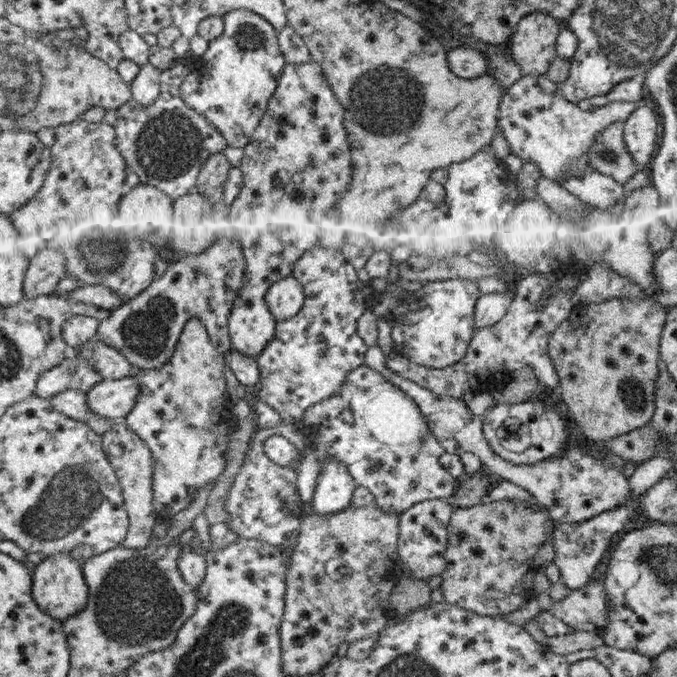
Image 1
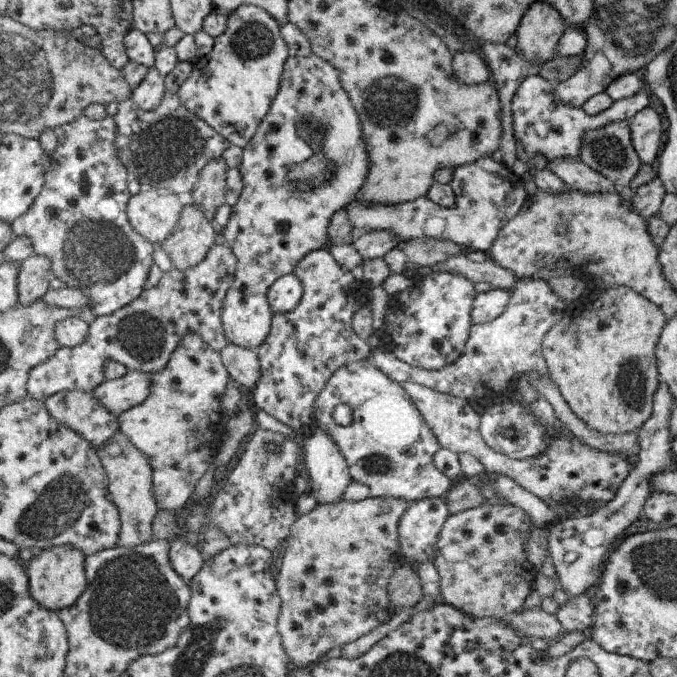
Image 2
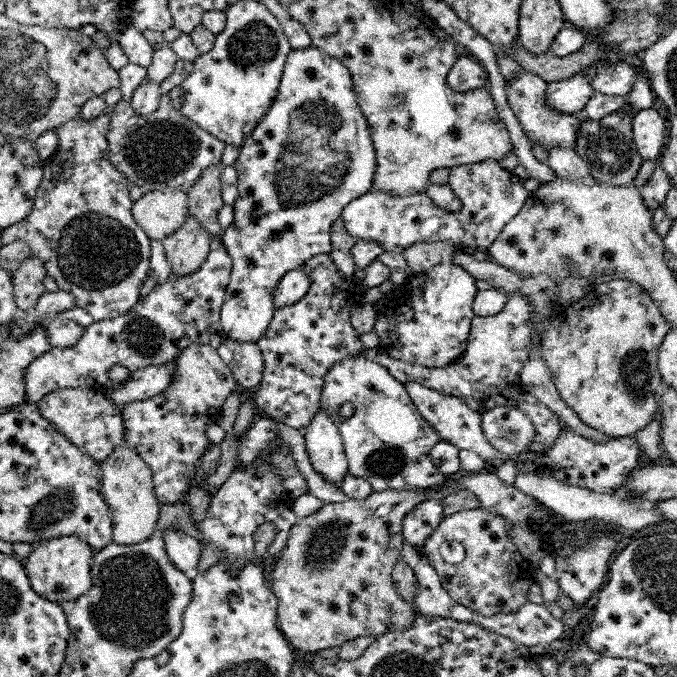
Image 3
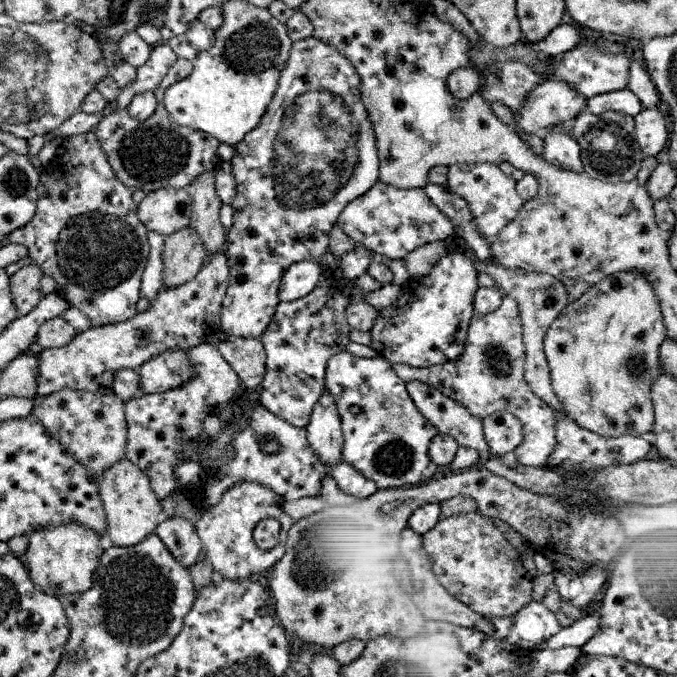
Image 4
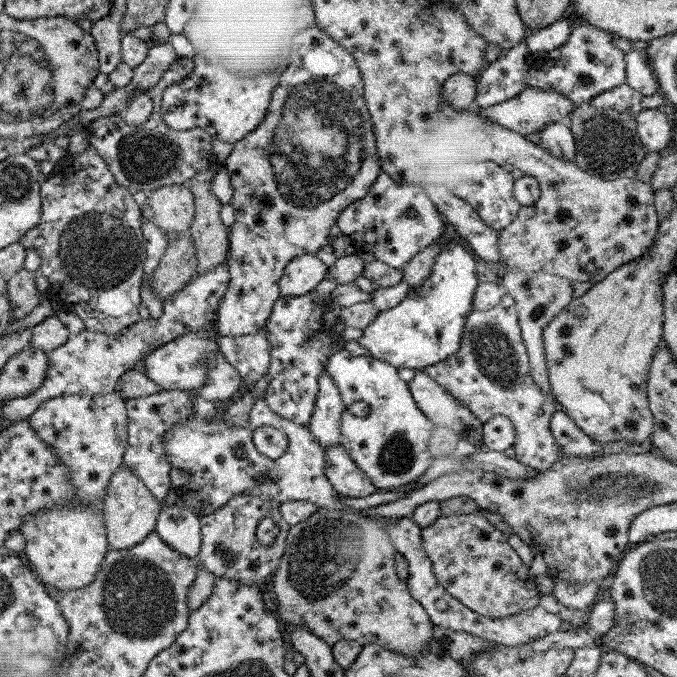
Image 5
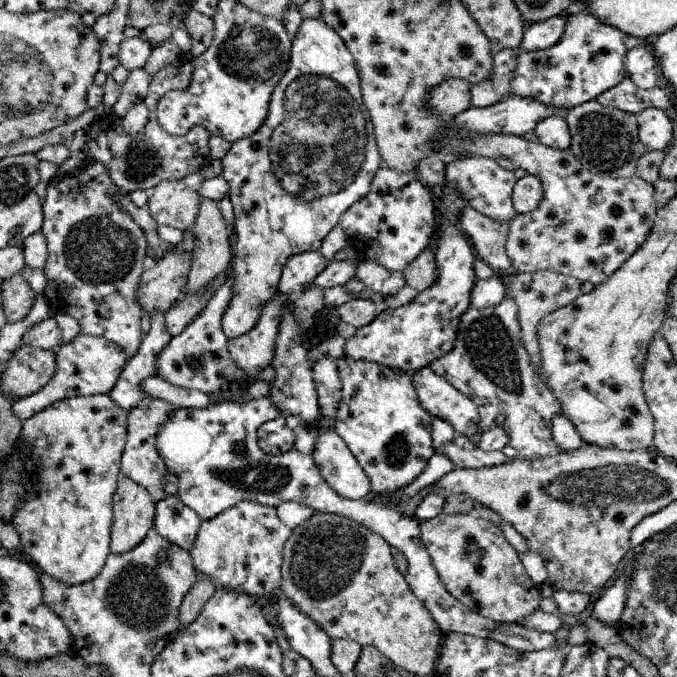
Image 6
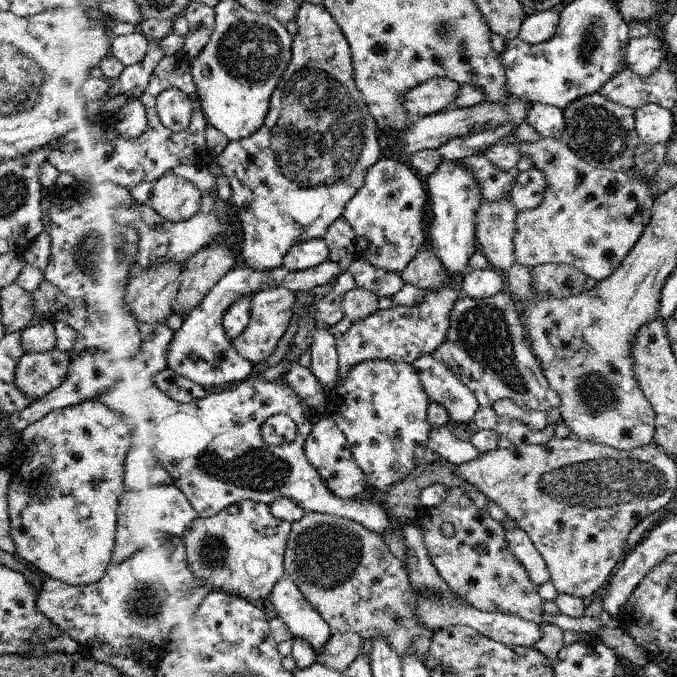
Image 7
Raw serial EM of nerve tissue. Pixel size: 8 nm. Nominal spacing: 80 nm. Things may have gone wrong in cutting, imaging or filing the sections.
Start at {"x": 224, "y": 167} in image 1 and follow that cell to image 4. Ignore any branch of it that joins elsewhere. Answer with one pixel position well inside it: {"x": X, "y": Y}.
{"x": 205, "y": 220}

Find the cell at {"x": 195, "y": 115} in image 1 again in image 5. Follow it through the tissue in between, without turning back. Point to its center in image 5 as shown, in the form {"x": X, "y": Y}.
{"x": 145, "y": 159}

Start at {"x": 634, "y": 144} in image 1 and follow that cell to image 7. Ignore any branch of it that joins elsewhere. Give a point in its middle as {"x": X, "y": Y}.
{"x": 654, "y": 125}

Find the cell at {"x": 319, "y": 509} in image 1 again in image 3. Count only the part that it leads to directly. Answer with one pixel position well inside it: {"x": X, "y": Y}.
{"x": 324, "y": 445}

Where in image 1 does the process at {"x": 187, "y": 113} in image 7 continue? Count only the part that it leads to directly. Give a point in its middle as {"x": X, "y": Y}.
{"x": 233, "y": 84}

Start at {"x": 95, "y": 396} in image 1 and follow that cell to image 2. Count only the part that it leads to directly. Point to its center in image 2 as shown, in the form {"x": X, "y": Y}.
{"x": 118, "y": 395}

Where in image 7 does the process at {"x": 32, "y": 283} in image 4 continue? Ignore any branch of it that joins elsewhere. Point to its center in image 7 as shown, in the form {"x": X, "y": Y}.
{"x": 18, "y": 310}

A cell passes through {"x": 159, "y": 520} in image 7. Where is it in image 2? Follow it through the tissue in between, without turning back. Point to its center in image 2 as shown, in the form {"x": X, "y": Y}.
{"x": 188, "y": 560}

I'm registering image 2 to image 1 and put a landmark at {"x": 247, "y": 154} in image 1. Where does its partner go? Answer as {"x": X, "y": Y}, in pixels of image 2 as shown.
{"x": 251, "y": 154}

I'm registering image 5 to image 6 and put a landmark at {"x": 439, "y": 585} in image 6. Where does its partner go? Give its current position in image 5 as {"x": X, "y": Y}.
{"x": 439, "y": 585}

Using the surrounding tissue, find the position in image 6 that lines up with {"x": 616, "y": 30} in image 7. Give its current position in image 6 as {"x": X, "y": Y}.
{"x": 617, "y": 35}

